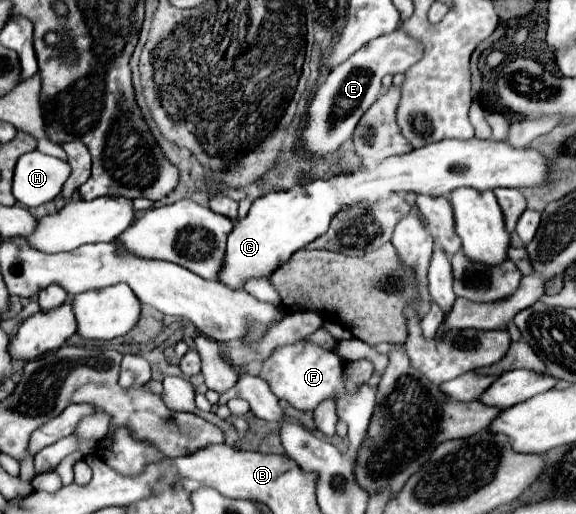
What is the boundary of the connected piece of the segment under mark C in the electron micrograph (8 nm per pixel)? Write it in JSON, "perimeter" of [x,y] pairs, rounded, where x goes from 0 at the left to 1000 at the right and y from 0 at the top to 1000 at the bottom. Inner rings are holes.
{"perimeter":[[[769,270],[703,302],[665,309],[655,325],[623,329],[602,340],[578,340],[530,360],[509,360],[498,372],[474,372],[450,383],[432,418],[408,434],[398,465],[391,516],[384,531],[387,554],[418,562],[425,543],[467,539],[488,512],[533,473],[564,457],[575,426],[599,407],[623,395],[651,395],[682,375],[724,375],[748,383],[773,383],[793,364],[821,364],[828,372],[863,364],[939,364],[950,352],[950,309],[929,290],[894,290],[877,274],[835,270]]]}

